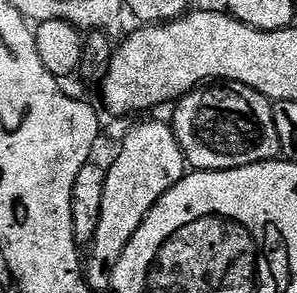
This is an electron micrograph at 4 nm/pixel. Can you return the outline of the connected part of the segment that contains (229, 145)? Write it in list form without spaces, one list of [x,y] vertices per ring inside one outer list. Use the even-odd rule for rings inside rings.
[[[224,81],[202,85],[181,96],[173,109],[171,126],[185,154],[185,162],[193,171],[230,171],[267,163],[281,155],[273,103],[247,85]]]

